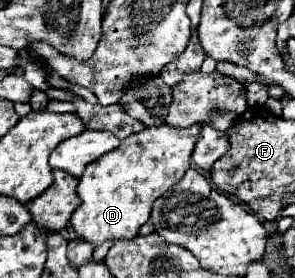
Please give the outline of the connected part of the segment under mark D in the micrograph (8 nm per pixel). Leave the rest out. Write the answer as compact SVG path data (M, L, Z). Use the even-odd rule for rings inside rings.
M166 122L160 126L146 126L124 138L116 150L90 162L78 184L82 204L74 210L70 220L76 234L92 242L92 246L108 238L134 238L140 226L148 222L152 202L180 182L190 168L190 154L200 132L202 124L192 124L188 128L176 128Z

